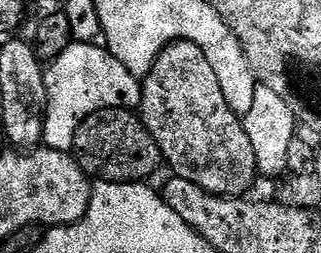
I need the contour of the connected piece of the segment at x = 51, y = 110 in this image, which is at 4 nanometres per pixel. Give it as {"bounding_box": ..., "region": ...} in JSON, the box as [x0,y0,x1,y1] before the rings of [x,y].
{"bounding_box":[44,42,141,153],"region":[[[74,42],[69,45],[59,58],[55,58],[45,68],[45,85],[47,86],[47,110],[45,111],[45,138],[44,147],[54,148],[60,152],[72,153],[73,139],[79,130],[79,126],[88,116],[95,114],[104,108],[128,108],[130,110],[140,109],[141,106],[141,80],[119,62],[104,47],[96,48],[93,44],[80,44]]]}

